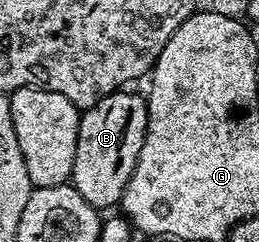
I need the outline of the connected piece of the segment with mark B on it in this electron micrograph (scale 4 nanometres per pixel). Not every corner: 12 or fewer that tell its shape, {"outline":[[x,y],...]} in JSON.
{"outline":[[120,88],[82,111],[71,182],[120,201],[147,135],[147,99]]}

